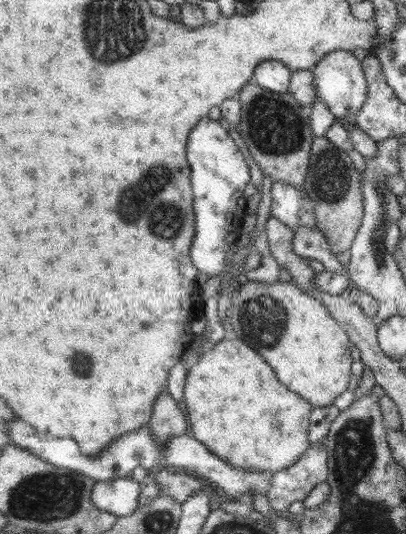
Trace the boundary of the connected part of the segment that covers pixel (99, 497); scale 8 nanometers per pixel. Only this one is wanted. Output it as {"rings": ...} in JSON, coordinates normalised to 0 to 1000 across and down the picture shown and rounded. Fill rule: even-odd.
{"rings":[[[291,895],[236,901],[227,918],[227,942],[288,968],[325,964],[342,944],[340,927],[352,908],[330,897]]]}

